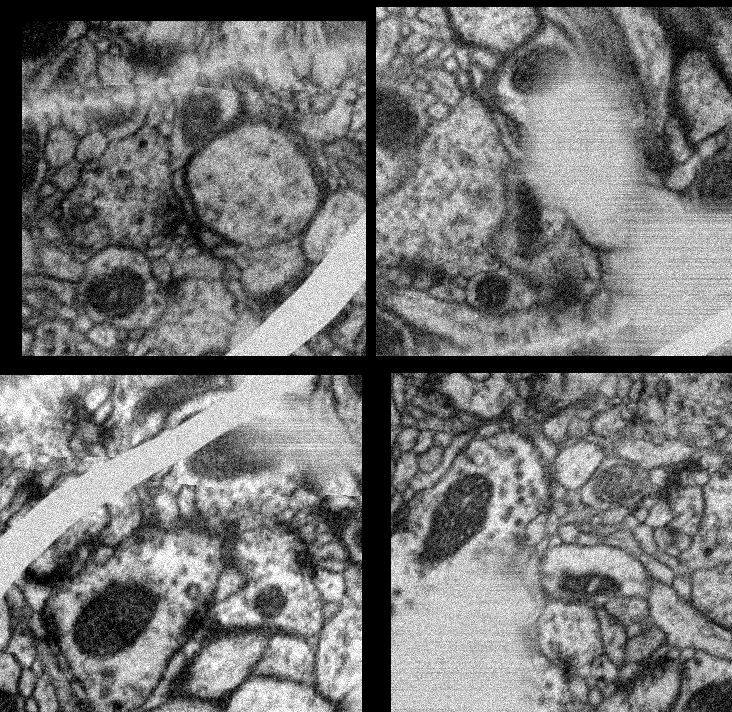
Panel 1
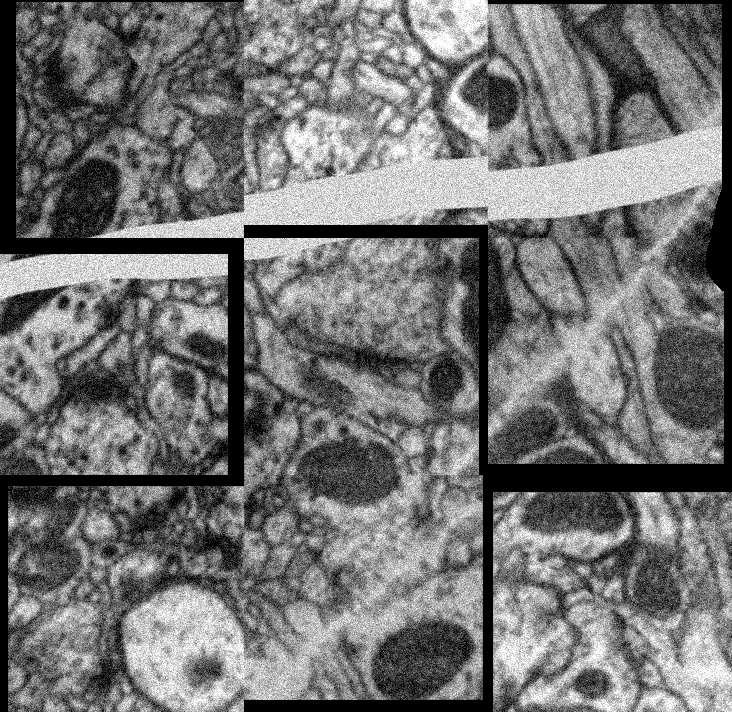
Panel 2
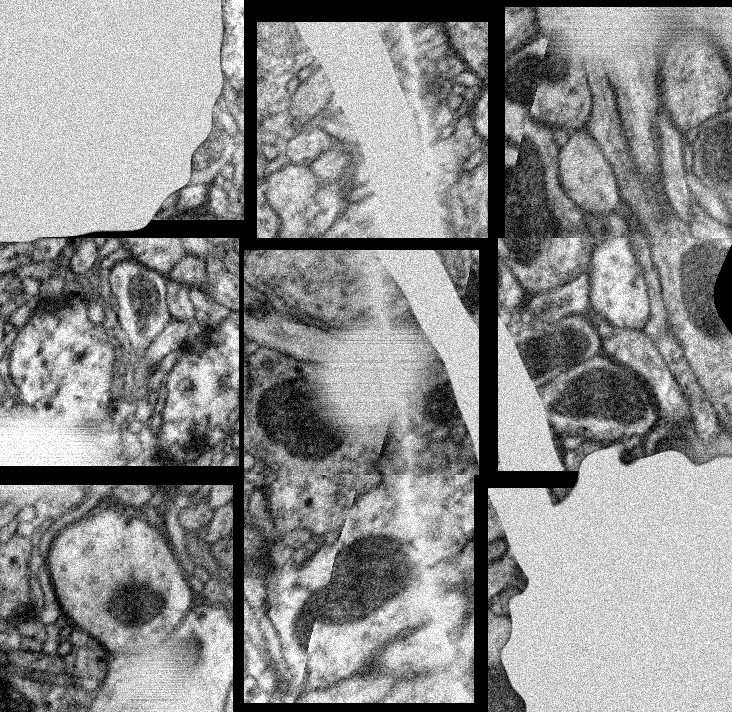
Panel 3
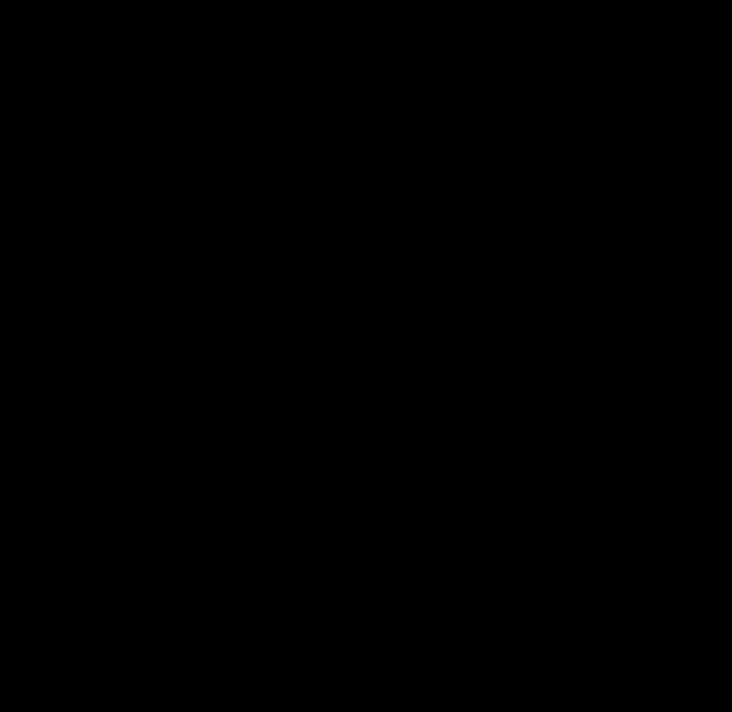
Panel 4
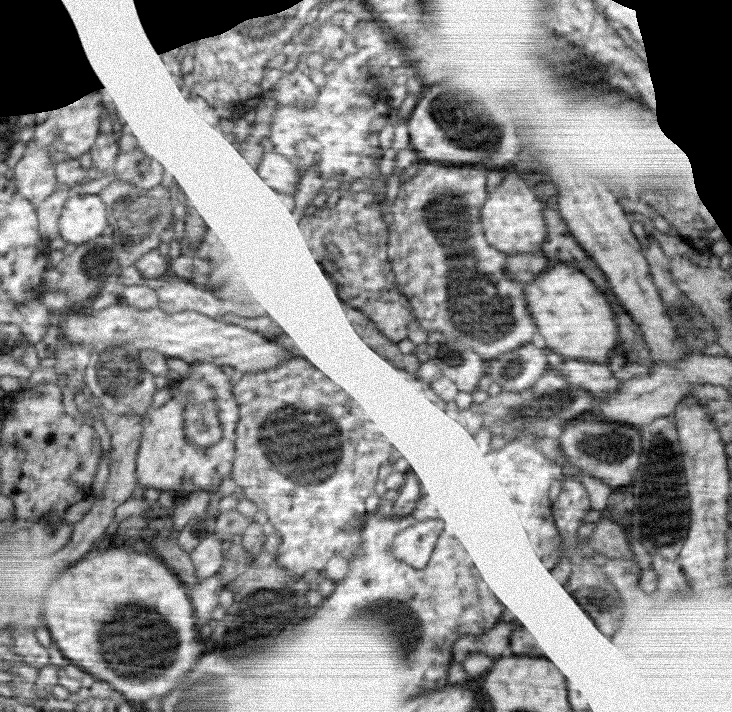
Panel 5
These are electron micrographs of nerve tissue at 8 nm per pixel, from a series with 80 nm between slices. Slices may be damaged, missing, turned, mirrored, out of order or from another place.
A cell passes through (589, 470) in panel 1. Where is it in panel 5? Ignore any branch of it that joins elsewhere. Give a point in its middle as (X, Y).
(84, 220)

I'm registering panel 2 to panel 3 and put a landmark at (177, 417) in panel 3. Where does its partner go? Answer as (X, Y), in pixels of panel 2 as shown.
(237, 506)

